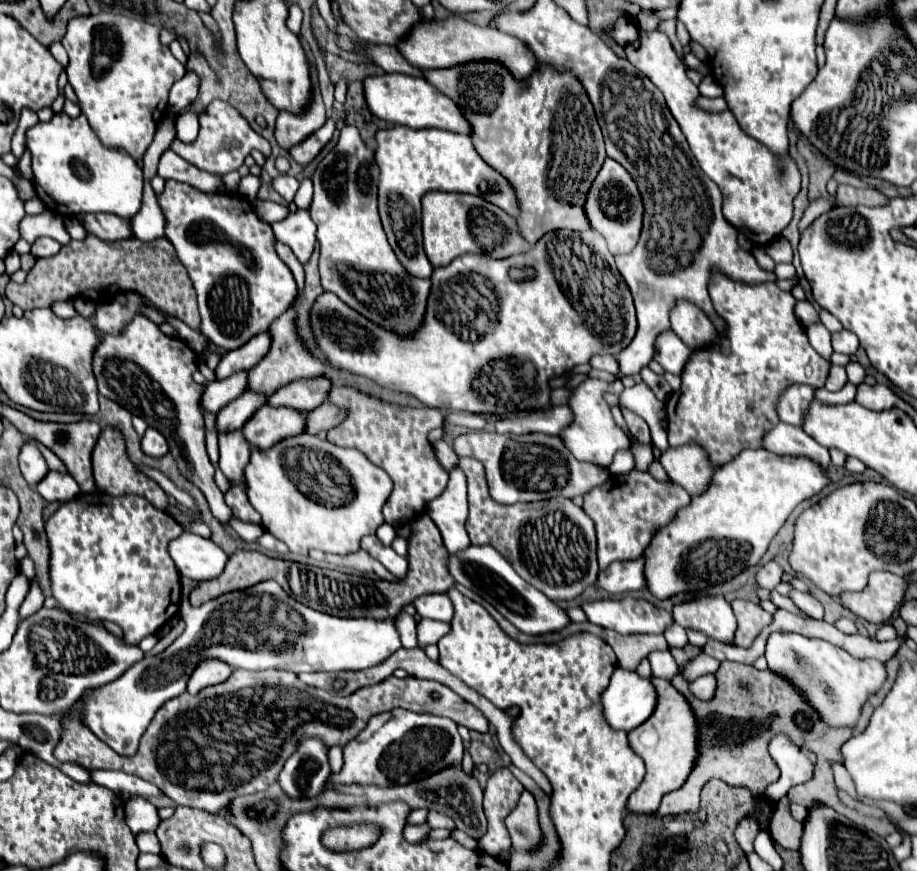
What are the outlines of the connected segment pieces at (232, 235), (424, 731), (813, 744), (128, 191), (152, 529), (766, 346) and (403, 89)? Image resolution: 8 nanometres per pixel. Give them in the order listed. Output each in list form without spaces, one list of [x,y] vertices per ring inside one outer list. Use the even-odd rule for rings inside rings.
[[[165,181],[157,203],[165,217],[165,237],[173,243],[199,299],[201,333],[227,351],[245,345],[289,309],[297,295],[291,269],[275,255],[275,235],[239,193],[203,193],[189,183]]]
[[[393,709],[375,715],[367,723],[367,727],[343,749],[345,765],[339,773],[333,773],[327,783],[395,787],[455,765],[461,761],[461,757],[463,741],[457,733],[457,723],[447,717],[437,717],[429,713]]]
[[[723,661],[721,667],[717,669],[717,693],[715,699],[709,703],[699,701],[689,693],[689,683],[683,679],[681,673],[671,683],[675,689],[679,689],[681,695],[685,695],[699,723],[699,759],[695,761],[695,767],[687,777],[687,783],[683,783],[679,791],[667,793],[663,797],[659,811],[655,811],[655,817],[683,815],[697,811],[699,791],[709,779],[721,779],[733,787],[747,787],[753,795],[763,795],[765,789],[779,777],[779,769],[767,751],[767,743],[775,735],[787,735],[791,743],[795,743],[797,747],[805,747],[817,755],[817,771],[829,771],[829,799],[835,811],[875,831],[879,837],[887,837],[889,833],[895,831],[895,827],[889,821],[865,817],[841,805],[833,783],[831,761],[841,761],[839,747],[853,735],[853,731],[833,729],[821,723],[817,713],[803,701],[803,697],[795,691],[795,687],[789,685],[783,677],[771,673],[769,669],[759,671],[753,665]],[[813,715],[815,715],[815,723],[813,723]],[[797,717],[799,717],[799,727],[797,727]]]
[[[57,113],[51,121],[37,123],[27,131],[27,147],[33,155],[31,169],[37,197],[51,211],[59,215],[113,213],[131,219],[141,209],[141,167],[125,151],[103,147],[85,115],[71,119]]]
[[[90,493],[61,505],[45,523],[49,539],[51,591],[61,609],[79,613],[91,621],[113,621],[123,629],[127,645],[139,645],[147,635],[155,635],[181,609],[179,571],[167,553],[167,543],[183,533],[181,525],[165,511],[155,509],[147,499],[135,495],[107,497]]]
[[[715,273],[711,283],[709,283],[709,295],[713,299],[713,305],[715,305],[715,311],[725,319],[729,331],[719,337],[719,341],[709,347],[709,349],[703,349],[703,351],[695,351],[689,359],[689,363],[685,365],[683,369],[683,375],[681,375],[681,389],[671,393],[669,401],[667,401],[667,435],[669,435],[669,445],[671,447],[683,447],[683,445],[699,445],[707,457],[709,457],[709,463],[719,467],[719,465],[724,465],[734,459],[744,449],[763,449],[763,435],[767,435],[767,431],[771,431],[771,427],[775,427],[779,423],[779,415],[777,415],[777,401],[781,397],[781,393],[789,387],[789,385],[795,385],[795,383],[805,383],[805,385],[811,385],[811,387],[823,387],[825,385],[825,379],[829,375],[829,363],[819,357],[815,353],[815,349],[809,345],[809,339],[807,339],[807,333],[803,329],[803,325],[795,319],[793,315],[793,307],[795,307],[795,297],[789,293],[789,291],[781,291],[775,283],[761,283],[761,285],[743,285],[739,281],[731,281],[731,279],[723,279],[723,275]]]
[[[383,73],[383,75],[371,75],[363,79],[363,93],[369,111],[393,125],[407,125],[413,129],[423,127],[437,127],[447,129],[455,133],[469,133],[469,123],[457,109],[457,105],[445,97],[441,91],[437,91],[431,83],[427,83],[423,77],[411,77],[401,73]]]

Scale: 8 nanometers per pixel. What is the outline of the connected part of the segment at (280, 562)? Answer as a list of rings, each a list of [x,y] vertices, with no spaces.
[[[237,551],[235,555],[229,557],[223,573],[213,579],[213,581],[203,581],[199,587],[196,587],[189,596],[189,601],[192,606],[198,607],[227,593],[227,591],[235,591],[235,589],[247,589],[259,581],[265,581],[265,579],[275,579],[287,593],[293,595],[291,587],[289,587],[289,567],[291,567],[291,561],[285,561],[285,559],[278,559],[263,555],[263,553],[257,553],[257,551]]]

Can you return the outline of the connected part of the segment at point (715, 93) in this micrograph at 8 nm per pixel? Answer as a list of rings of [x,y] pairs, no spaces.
[[[708,75],[703,78],[701,83],[698,86],[700,95],[715,98],[723,96],[723,87],[719,85],[719,82],[715,80],[715,78],[711,75]]]

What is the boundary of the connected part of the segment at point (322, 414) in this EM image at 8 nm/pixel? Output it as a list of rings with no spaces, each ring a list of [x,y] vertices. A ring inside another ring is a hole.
[[[319,405],[317,409],[307,413],[307,427],[305,431],[309,435],[317,435],[319,431],[327,431],[335,425],[339,425],[345,417],[345,411],[341,411],[335,405]]]

